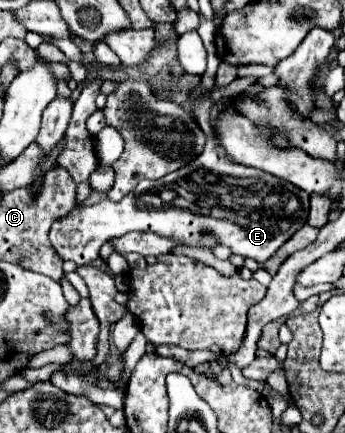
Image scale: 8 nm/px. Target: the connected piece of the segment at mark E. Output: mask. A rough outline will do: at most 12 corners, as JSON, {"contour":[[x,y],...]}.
{"contour":[[203,153],[53,221],[89,265],[131,231],[199,247],[215,235],[263,265],[307,223],[309,193]]}

